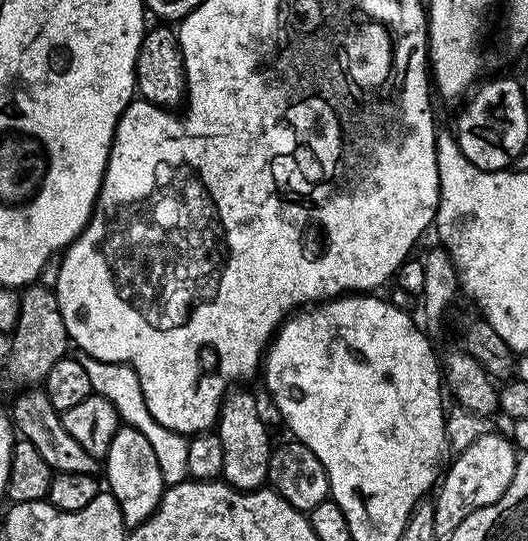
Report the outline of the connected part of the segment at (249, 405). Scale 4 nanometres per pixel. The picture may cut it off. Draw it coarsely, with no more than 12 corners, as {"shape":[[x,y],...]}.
{"shape":[[228,390],[217,434],[221,479],[267,483],[273,442],[249,392]]}

